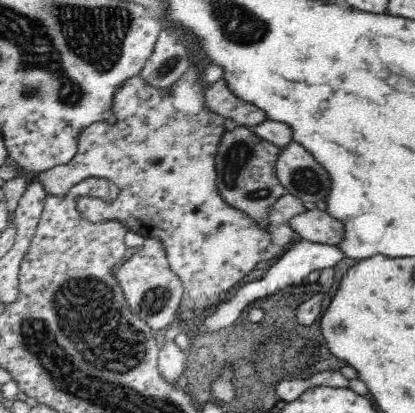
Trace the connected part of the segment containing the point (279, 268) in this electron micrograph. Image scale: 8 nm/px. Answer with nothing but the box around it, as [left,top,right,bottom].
[205,238,344,332]

